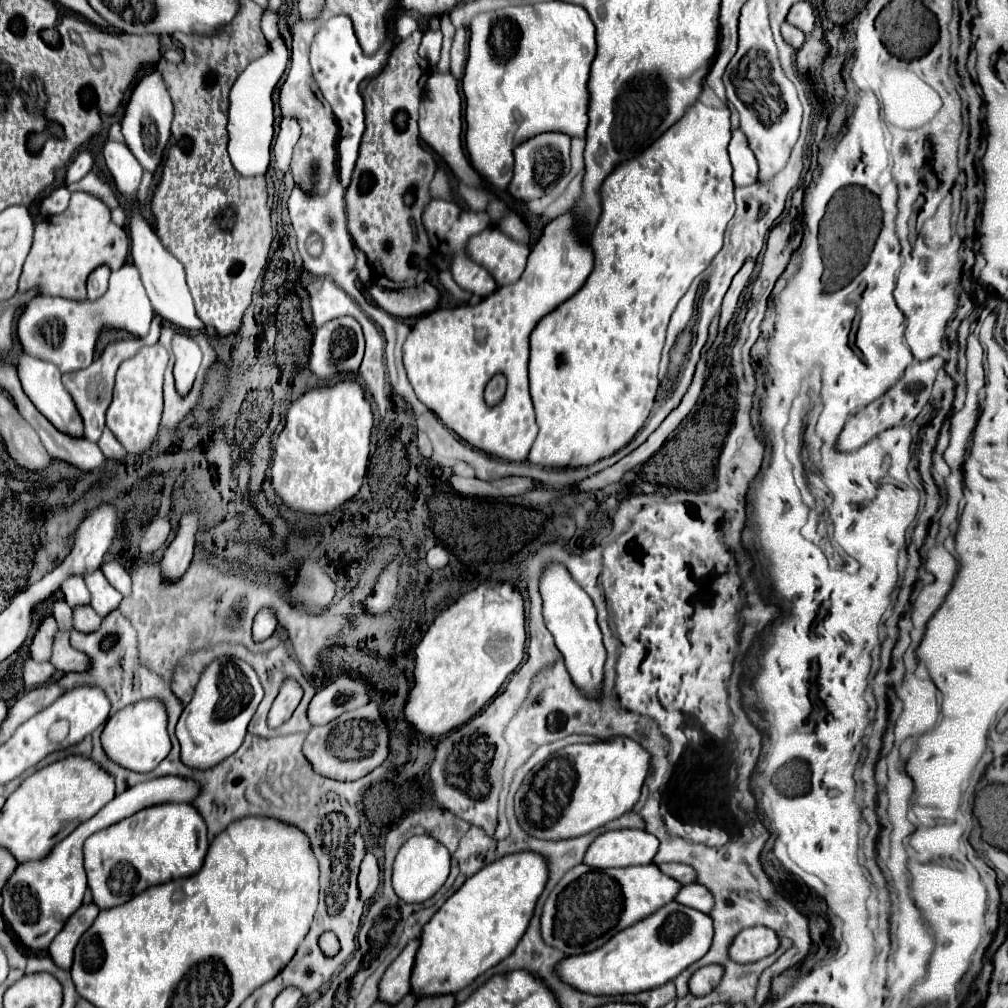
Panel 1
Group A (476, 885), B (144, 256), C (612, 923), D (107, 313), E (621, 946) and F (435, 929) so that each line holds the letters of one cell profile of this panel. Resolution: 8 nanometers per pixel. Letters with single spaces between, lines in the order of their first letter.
A F
B
C
D
E

